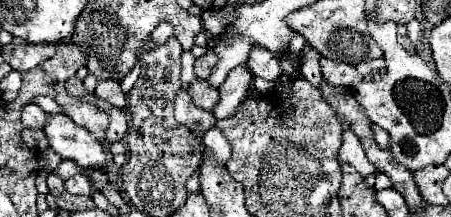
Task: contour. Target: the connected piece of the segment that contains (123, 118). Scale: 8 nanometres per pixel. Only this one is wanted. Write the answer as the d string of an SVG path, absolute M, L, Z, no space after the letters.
M100 102L100 106L110 112L110 126L106 130L106 140L108 142L120 142L126 138L128 132L128 114L124 108L114 108L106 102Z

